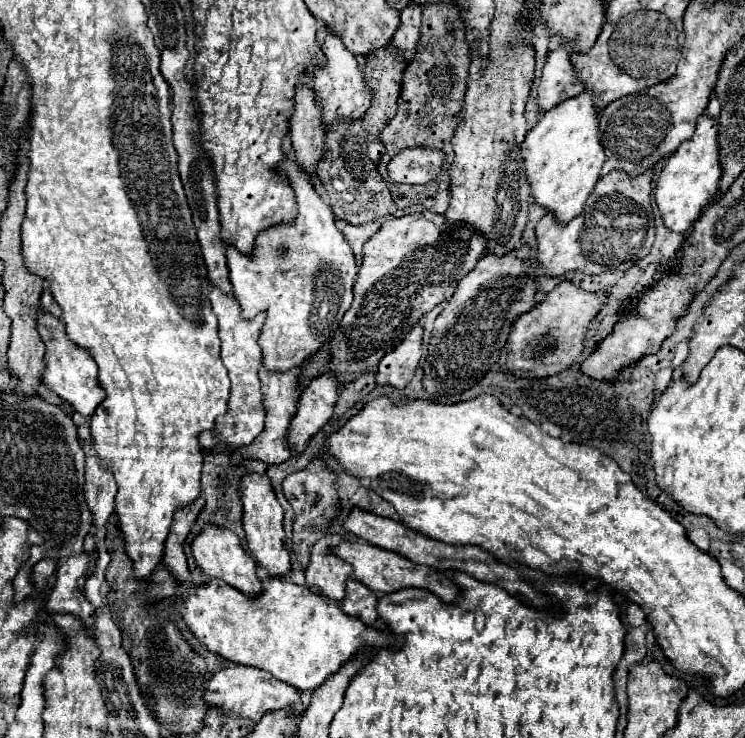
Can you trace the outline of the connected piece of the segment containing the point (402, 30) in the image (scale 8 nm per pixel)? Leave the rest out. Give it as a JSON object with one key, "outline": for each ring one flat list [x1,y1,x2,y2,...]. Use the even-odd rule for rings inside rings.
{"outline":[[410,1,402,11,400,11,400,27,392,37,392,43,402,51,404,59,412,59,416,51,416,43,420,37,420,15,422,9,418,3]]}

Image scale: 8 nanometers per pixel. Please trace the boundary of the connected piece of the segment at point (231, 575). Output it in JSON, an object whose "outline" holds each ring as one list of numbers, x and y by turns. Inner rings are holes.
{"outline":[[208,523,208,525,204,525,204,529,198,533,198,537,192,541,190,547,192,547,192,553,194,553,198,567,206,575,210,575,214,579,222,579,246,595,260,593,260,581,256,577,256,561,250,559,248,553,242,549,240,539,234,531,228,531,228,529,216,527,214,523]]}

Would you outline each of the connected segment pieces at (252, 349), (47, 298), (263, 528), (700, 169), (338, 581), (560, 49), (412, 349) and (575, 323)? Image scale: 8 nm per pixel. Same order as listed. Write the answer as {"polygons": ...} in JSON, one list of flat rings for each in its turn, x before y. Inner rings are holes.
{"polygons":[[[212,285,210,291,210,305,214,315,218,317,218,335,222,341,222,363,228,369,230,381,232,381,232,391,228,399,228,411,216,419,214,427,208,431,202,431,198,435,198,441,204,451,216,447,218,443,226,443,230,449,248,445,258,437,258,433,264,429,264,405,262,405,262,383,258,377,258,369,263,366,262,351,258,345,258,333,262,329,264,313,258,313,254,319,244,319,242,309,236,301,234,295,224,293,220,287]],[[44,289,42,291,42,311,48,311,48,313,52,313,52,315,56,315,56,317,60,317,60,307,58,307,58,303,54,301,54,297,50,295,50,291,48,289]],[[258,473,244,475,240,481,240,499,242,499,242,507,244,507,242,523,244,523,244,531,246,531,246,541,248,541,248,549,252,551,254,559,258,561,258,565,266,567,270,571,270,575,274,575,274,577,288,573,290,555,284,547,284,527,282,527,284,509,280,507,278,499,276,499,272,481]],[[702,113,698,117,692,139,682,141,680,147,666,161,656,183,656,205,660,207,662,219,668,229,678,233,688,231,700,217,704,207,710,203,710,199,718,195,722,179,722,153,718,137,720,137,718,119]],[[320,539,311,550,311,557,306,567,306,585,310,591,324,595,334,601,342,601,346,595,346,581,352,575,352,567,336,555,324,555,330,553,330,549,340,539]],[[560,43,556,49,550,51,548,61,542,69,542,79,538,87,538,105,540,111,548,111,556,103,582,93,584,85,578,79,574,63,570,59,570,51,566,43]],[[416,323,412,331,406,335,406,339,384,355,384,359,378,365,376,383,394,385,402,389,412,381,416,367,422,359,422,333,422,325]],[[574,281,558,283,542,303,518,317,506,349,500,357,500,369,506,369,518,377,548,377,568,369,582,353,590,323,600,309,608,303,604,291,584,291]]]}

